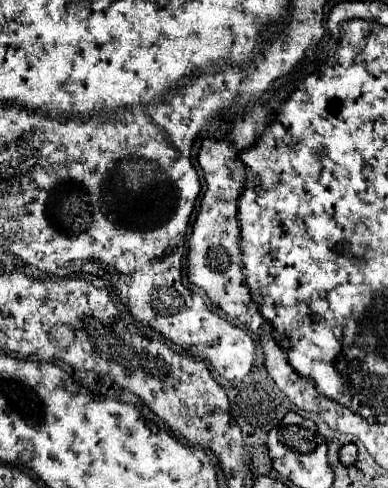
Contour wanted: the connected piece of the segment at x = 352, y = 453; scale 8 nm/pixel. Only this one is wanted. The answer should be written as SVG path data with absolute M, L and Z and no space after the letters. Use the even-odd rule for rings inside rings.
M344 444L342 448L340 448L340 462L344 464L344 466L350 466L350 464L354 464L356 462L356 444Z

